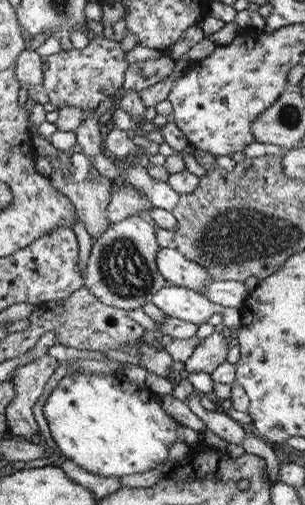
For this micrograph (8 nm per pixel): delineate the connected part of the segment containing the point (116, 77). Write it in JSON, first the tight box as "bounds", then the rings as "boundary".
{"bounds":[40,36,129,112],"boundary":[[[95,36],[83,50],[72,49],[58,52],[48,58],[48,70],[43,73],[40,98],[49,100],[57,110],[68,105],[85,112],[96,109],[106,96],[113,96],[124,84],[124,74],[129,63],[124,59],[127,52],[122,50],[121,41],[105,36]]]}

